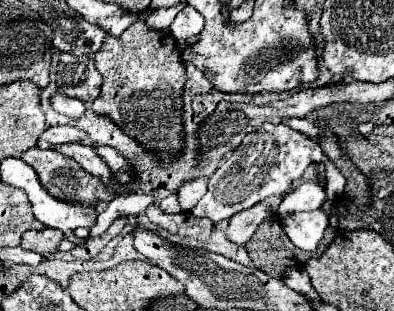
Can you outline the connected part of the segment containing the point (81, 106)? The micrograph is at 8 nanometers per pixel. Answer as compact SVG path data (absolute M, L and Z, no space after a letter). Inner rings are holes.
M55 93L51 97L51 107L71 119L79 119L83 113L85 113L85 103L81 103L79 99L73 99L73 97L67 97L67 95L61 95L61 93Z

